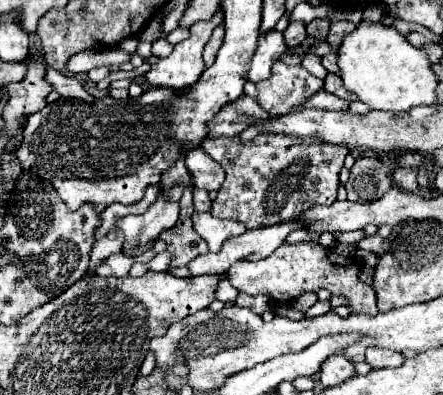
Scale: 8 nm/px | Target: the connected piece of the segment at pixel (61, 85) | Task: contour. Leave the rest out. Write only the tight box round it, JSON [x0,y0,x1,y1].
[46,68,94,102]

